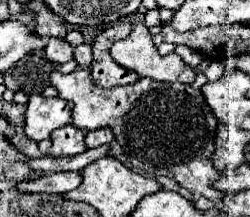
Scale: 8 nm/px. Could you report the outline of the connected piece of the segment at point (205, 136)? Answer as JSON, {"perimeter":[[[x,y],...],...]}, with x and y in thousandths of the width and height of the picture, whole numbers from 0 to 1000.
{"perimeter":[[[208,295],[200,387],[232,415],[232,442],[288,479],[288,571],[336,599],[384,599],[440,581],[464,645],[496,682],[536,774],[600,811],[696,820],[728,866],[832,922],[888,922],[904,894],[856,866],[872,793],[848,756],[856,700],[856,544],[800,415],[720,378],[624,378],[560,359],[512,396],[400,406],[360,350],[360,313],[312,304],[280,341],[248,341],[240,304]]]}

